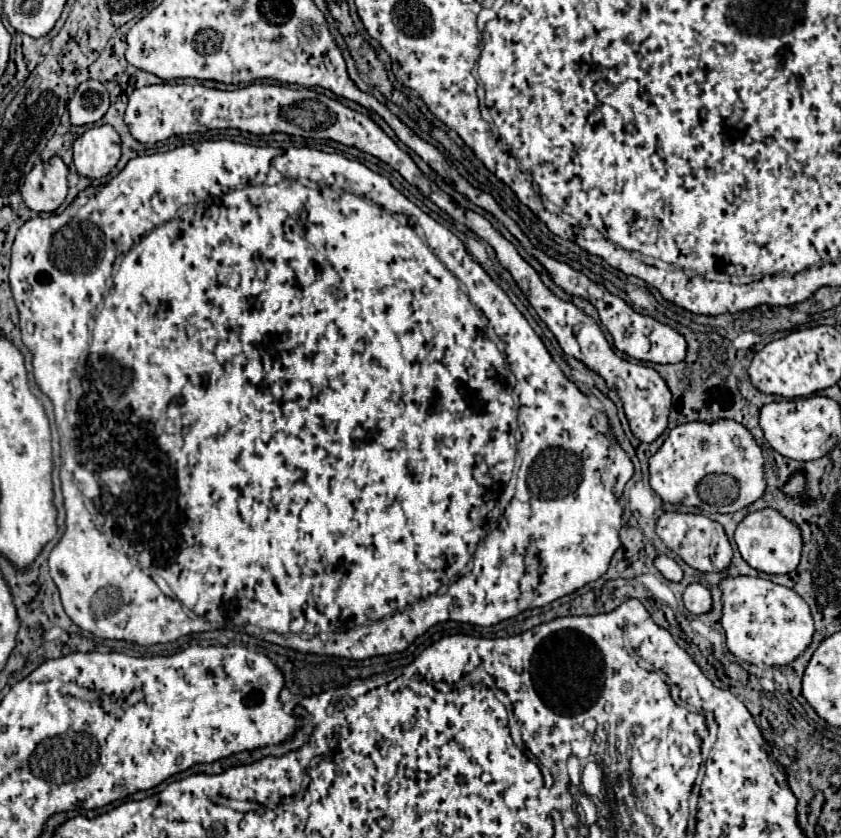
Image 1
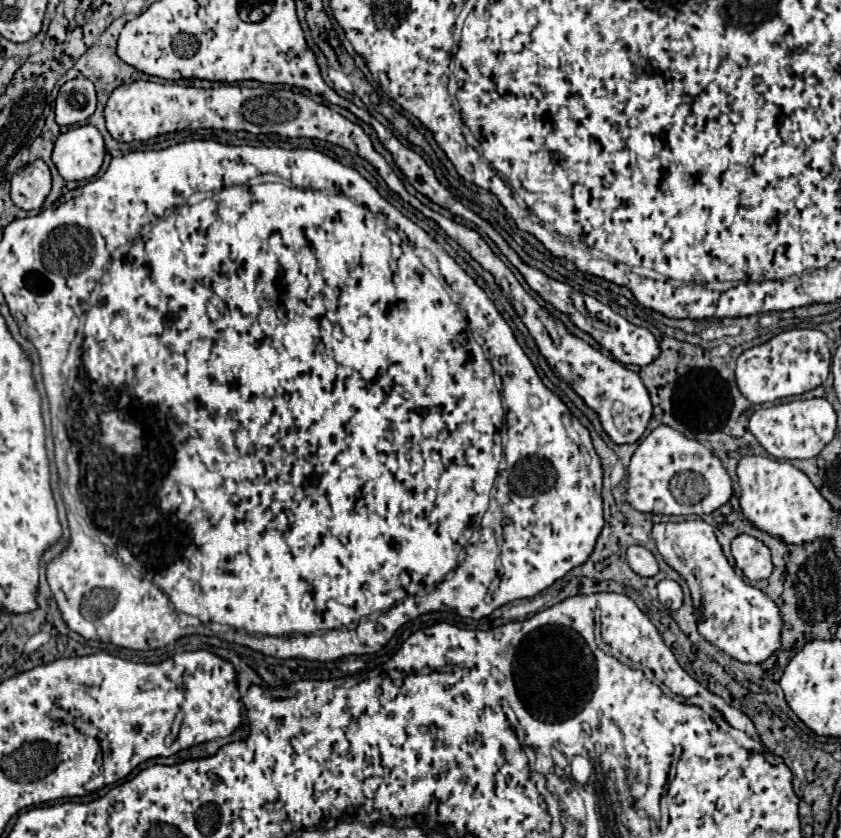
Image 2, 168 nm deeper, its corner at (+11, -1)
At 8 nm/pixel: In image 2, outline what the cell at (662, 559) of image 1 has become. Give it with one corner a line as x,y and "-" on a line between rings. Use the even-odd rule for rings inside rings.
634,544
626,550
626,560
638,576
654,576
658,572
658,564
656,564
654,554
640,544

